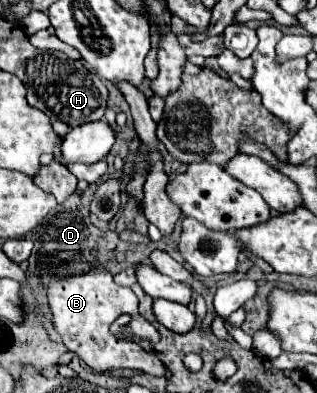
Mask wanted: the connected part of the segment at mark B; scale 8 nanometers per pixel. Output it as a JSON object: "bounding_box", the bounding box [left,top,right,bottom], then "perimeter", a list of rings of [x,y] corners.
{"bounding_box":[49,269,167,377],"perimeter":[[[93,269],[85,275],[77,275],[65,281],[53,281],[49,287],[49,307],[53,323],[61,335],[65,347],[77,353],[93,371],[115,371],[115,369],[141,369],[143,373],[165,377],[167,369],[155,353],[145,351],[139,343],[127,339],[115,339],[109,325],[121,313],[137,311],[137,297],[129,287],[119,287],[113,275],[103,269]]]}

